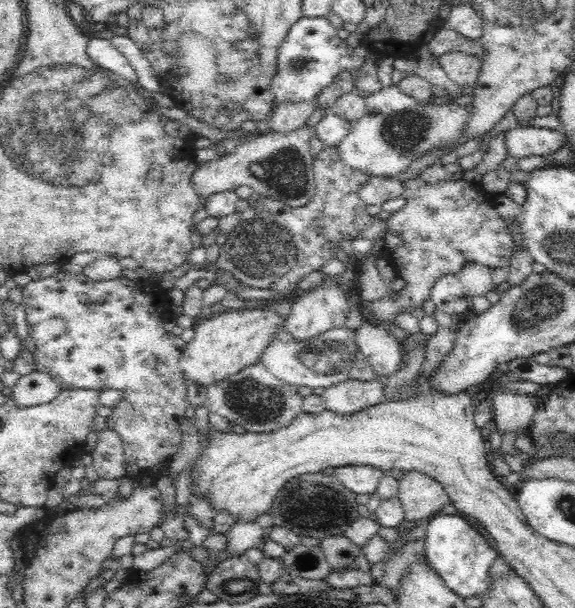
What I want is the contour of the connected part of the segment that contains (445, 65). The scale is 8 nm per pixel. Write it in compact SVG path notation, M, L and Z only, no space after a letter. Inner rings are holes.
M454 51L439 57L438 66L455 84L473 86L478 80L482 62L473 55Z

